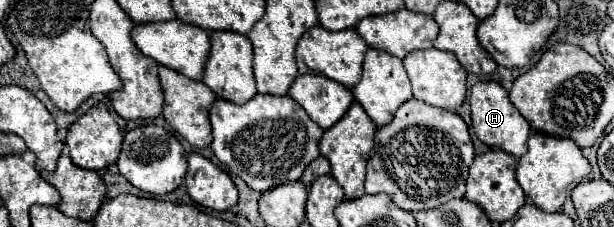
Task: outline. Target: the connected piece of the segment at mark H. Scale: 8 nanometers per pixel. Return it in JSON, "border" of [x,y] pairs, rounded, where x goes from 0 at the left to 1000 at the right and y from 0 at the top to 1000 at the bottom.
{"border":[[[798,352],[772,370],[765,396],[765,458],[769,458],[769,555],[782,626],[801,652],[814,652],[840,696],[853,687],[853,670],[860,661],[857,617],[863,599],[863,555],[850,520],[850,502],[837,476],[837,458],[827,432],[827,405],[811,361]]]}

